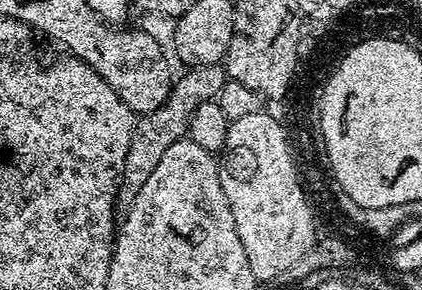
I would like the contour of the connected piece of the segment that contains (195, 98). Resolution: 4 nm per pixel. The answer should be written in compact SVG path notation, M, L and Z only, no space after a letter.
M221 64L211 66L199 66L182 71L173 81L163 106L159 106L154 112L147 112L136 117L133 133L131 134L131 146L127 146L127 162L123 162L121 171L121 185L117 187L117 208L127 210L135 202L135 194L143 190L143 185L147 183L147 178L151 178L151 173L155 166L159 166L163 154L175 142L186 139L191 114L203 106L203 102L216 100L223 90L227 77L225 69Z

